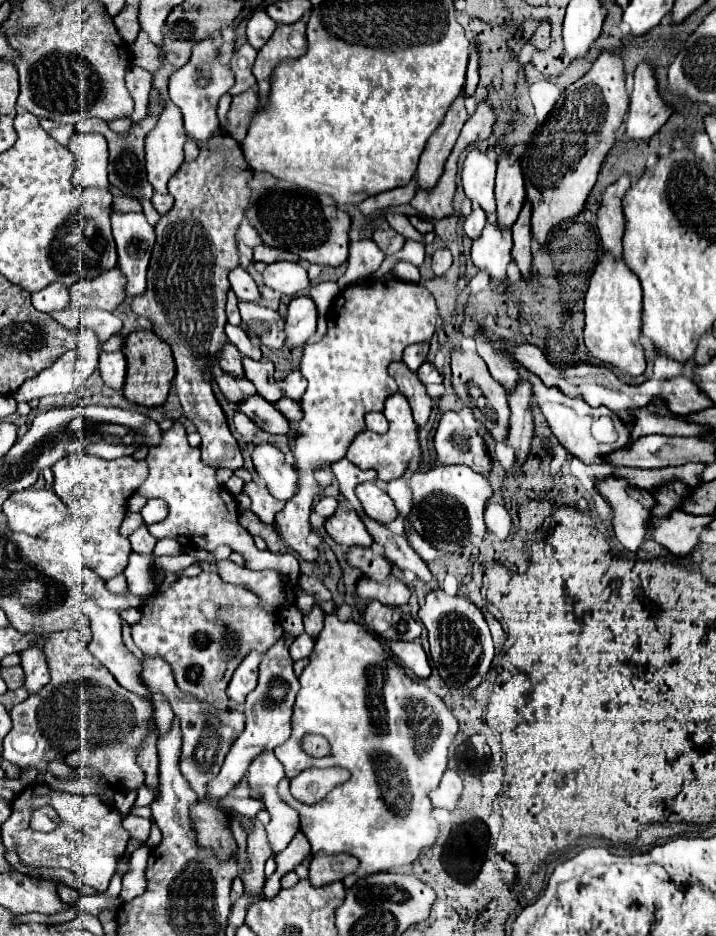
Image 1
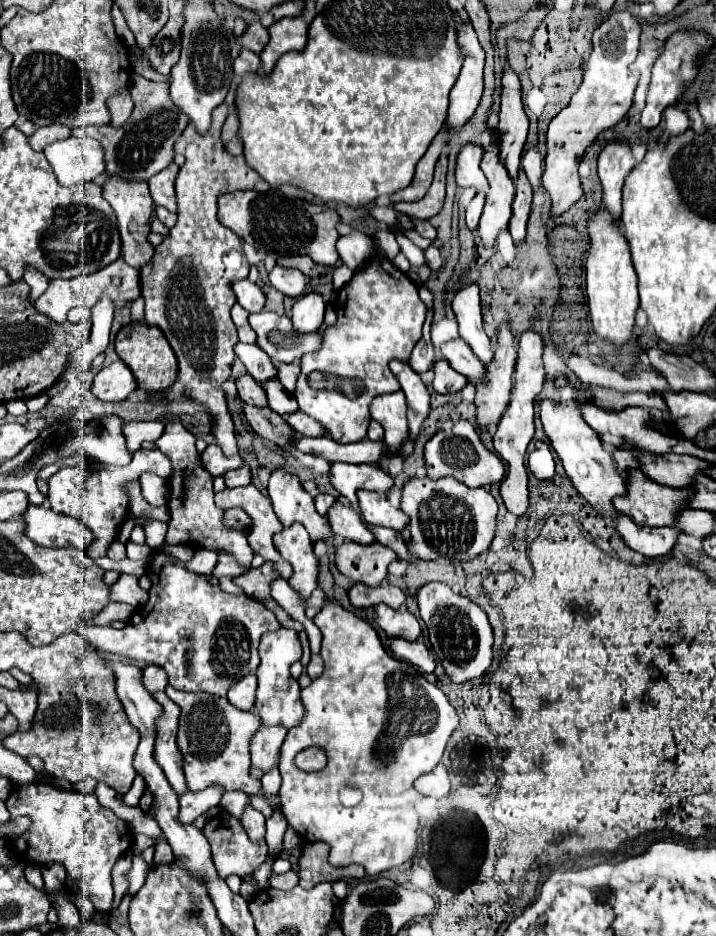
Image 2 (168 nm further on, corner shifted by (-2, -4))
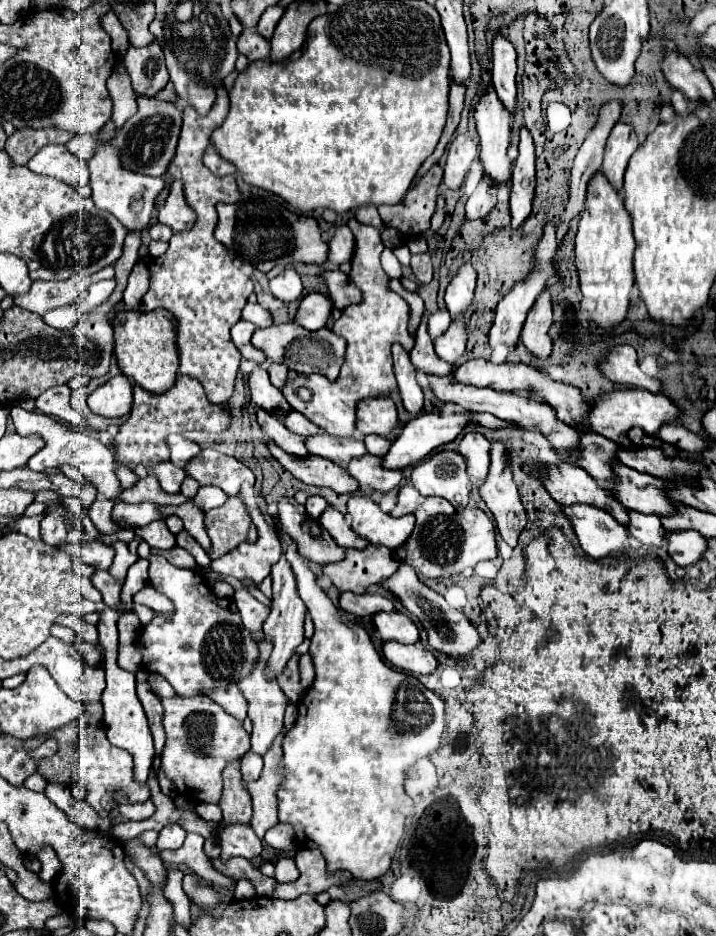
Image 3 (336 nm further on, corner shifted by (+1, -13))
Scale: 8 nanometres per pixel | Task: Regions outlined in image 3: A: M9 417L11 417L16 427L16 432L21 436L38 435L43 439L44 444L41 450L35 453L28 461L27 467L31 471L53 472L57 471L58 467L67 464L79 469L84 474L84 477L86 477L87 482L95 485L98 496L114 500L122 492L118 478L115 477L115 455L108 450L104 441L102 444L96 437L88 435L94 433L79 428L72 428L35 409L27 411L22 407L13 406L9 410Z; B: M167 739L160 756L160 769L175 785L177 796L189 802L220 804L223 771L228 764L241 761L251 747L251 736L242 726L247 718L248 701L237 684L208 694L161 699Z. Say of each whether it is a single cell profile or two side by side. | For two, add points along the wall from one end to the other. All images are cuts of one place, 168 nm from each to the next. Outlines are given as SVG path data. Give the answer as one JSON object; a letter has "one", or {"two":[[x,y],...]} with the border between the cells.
{"A":"one","B":{"two":[[207,695],[228,713],[241,721]]}}

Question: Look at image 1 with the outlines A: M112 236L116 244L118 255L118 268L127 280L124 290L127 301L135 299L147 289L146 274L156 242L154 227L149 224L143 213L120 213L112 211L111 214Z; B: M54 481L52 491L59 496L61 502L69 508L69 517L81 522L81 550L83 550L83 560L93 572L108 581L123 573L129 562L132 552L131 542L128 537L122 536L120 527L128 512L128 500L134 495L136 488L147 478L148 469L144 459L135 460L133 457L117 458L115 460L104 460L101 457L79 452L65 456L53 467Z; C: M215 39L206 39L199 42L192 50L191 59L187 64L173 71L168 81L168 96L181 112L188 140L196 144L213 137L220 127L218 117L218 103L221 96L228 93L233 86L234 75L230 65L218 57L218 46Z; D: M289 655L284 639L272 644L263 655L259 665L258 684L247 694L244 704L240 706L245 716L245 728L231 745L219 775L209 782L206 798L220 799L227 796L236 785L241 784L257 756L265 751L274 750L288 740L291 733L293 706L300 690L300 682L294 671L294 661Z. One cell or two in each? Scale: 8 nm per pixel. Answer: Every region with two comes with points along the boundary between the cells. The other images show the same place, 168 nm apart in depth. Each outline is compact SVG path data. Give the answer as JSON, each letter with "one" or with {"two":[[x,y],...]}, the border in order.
{"A":"one","B":"one","C":"one","D":"one"}

